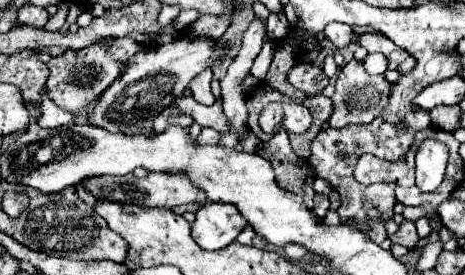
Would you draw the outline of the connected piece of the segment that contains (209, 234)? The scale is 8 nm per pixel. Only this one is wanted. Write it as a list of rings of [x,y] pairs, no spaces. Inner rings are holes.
[[[211,202],[197,212],[195,222],[191,224],[191,234],[203,250],[221,250],[235,242],[245,226],[247,220],[233,208],[233,204]]]

